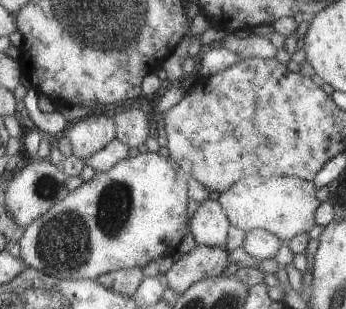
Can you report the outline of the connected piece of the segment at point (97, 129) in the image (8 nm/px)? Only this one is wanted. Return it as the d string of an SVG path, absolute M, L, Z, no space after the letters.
M94 110L70 124L63 134L68 137L71 154L83 159L115 138L115 124L112 118Z

